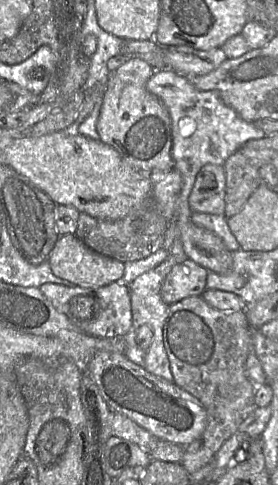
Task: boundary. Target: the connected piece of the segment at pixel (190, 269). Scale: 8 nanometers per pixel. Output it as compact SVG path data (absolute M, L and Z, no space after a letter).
M190 259L174 265L161 286L163 302L169 306L188 297L201 296L206 290L207 273L207 269Z

